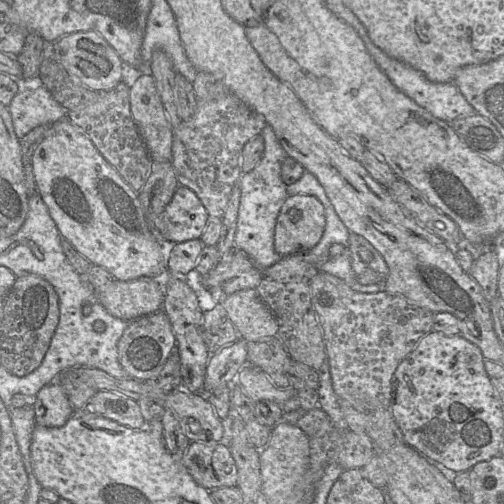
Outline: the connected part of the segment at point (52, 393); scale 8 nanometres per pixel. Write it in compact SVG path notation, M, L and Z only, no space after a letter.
M54 381L43 387L34 397L36 425L62 427L73 415L73 409L63 387Z

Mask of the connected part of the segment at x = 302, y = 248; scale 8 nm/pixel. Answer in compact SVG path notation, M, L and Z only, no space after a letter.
M288 196L277 217L275 251L282 257L308 252L320 241L325 225L325 209L316 197Z

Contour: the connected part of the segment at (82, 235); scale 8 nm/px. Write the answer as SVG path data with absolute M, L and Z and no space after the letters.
M67 117L50 125L47 135L34 151L32 165L37 192L40 194L44 204L46 205L49 215L55 222L61 237L69 241L74 248L93 265L98 265L105 268L109 273L112 274L115 280L120 281L129 281L141 277L155 278L164 270L166 270L164 258L161 253L160 243L154 237L147 225L142 204L138 198L138 193L132 190L132 188L123 180L113 166L106 161L86 133L78 126L71 123Z

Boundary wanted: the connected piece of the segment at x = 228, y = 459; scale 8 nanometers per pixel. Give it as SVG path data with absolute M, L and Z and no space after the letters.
M217 441L191 442L182 465L208 491L237 485L237 467L229 447Z

